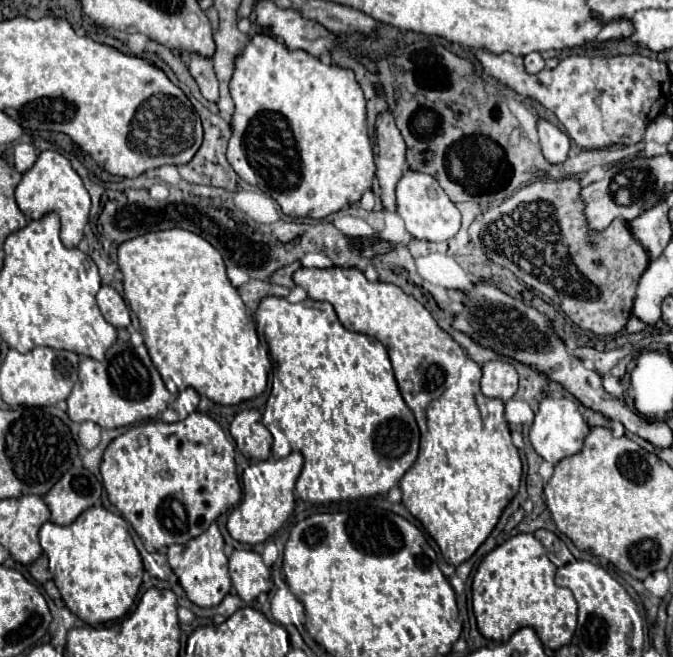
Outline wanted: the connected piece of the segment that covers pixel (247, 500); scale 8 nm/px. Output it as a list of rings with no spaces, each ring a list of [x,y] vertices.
[[[293,451],[291,455],[283,459],[265,459],[251,463],[243,471],[243,499],[241,503],[231,511],[227,521],[227,531],[233,539],[255,545],[263,543],[267,537],[271,537],[293,513],[295,507],[295,483],[303,467],[303,455],[299,451]]]

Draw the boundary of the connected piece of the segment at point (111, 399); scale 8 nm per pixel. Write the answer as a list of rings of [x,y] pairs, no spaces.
[[[117,339],[109,347],[105,361],[95,361],[91,357],[83,357],[79,361],[79,377],[67,397],[67,415],[75,423],[93,421],[101,427],[117,429],[137,421],[155,419],[171,401],[173,395],[167,391],[165,383],[161,383],[161,375],[151,363],[145,345],[135,349],[131,341]]]

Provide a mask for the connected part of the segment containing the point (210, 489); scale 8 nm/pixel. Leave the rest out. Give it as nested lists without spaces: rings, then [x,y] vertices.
[[[199,411],[191,413],[185,421],[151,421],[127,429],[105,449],[101,477],[109,501],[131,523],[149,553],[165,553],[169,545],[187,543],[201,535],[223,511],[235,507],[241,499],[241,485],[235,475],[235,449],[225,437],[221,425]]]

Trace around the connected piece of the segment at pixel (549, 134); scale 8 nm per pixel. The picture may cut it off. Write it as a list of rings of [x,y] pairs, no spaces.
[[[547,119],[537,121],[537,129],[539,129],[539,141],[541,141],[541,149],[547,161],[551,163],[563,163],[567,159],[571,141],[567,137],[567,133],[563,133],[559,127],[555,127],[553,123],[549,123]]]

